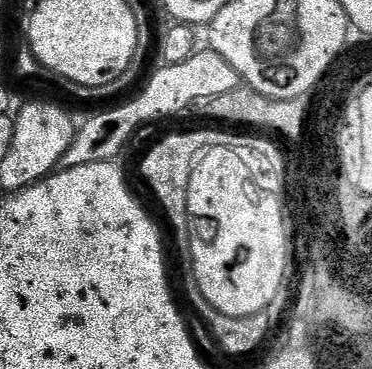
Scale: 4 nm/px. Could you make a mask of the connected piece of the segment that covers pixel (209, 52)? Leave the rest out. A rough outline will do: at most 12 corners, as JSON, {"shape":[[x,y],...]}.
{"shape":[[205,47],[76,128],[58,168],[112,162],[143,124],[233,92]]}

